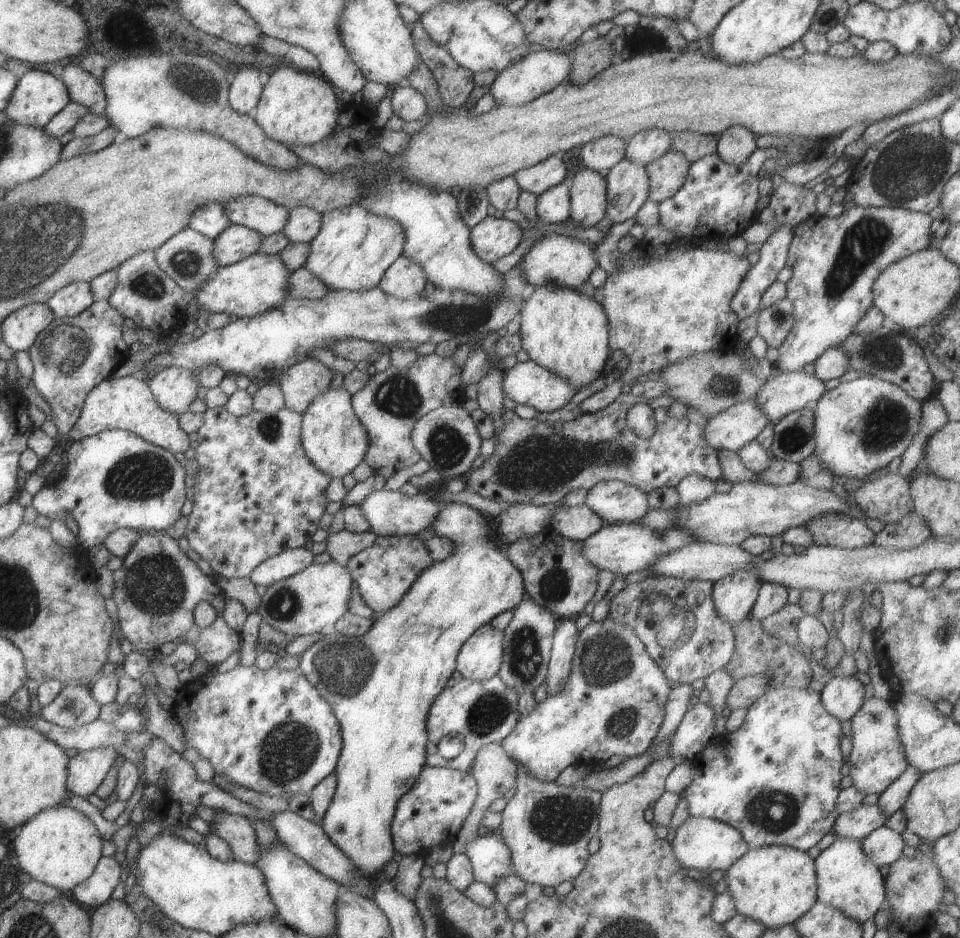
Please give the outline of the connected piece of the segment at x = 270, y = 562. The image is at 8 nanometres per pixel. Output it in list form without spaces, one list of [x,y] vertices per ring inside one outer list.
[[[304,547],[284,550],[284,552],[261,562],[248,574],[248,578],[252,580],[254,586],[263,584],[269,587],[279,580],[290,579],[290,576],[308,568],[313,563],[313,558],[313,552]]]

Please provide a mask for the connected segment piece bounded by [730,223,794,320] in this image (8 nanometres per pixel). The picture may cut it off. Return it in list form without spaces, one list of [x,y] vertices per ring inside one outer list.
[[[778,224],[776,230],[760,248],[760,260],[742,278],[742,284],[730,302],[738,320],[752,316],[768,287],[777,280],[776,276],[787,264],[787,256],[792,242],[793,224]]]

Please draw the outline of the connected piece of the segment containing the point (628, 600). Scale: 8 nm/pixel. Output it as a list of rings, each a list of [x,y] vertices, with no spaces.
[[[651,576],[641,582],[627,584],[616,596],[611,598],[609,617],[618,624],[632,628],[648,654],[662,668],[666,678],[673,683],[689,684],[698,678],[705,679],[712,672],[724,669],[732,660],[735,651],[733,624],[716,612],[713,600],[714,584],[710,581],[684,580]]]

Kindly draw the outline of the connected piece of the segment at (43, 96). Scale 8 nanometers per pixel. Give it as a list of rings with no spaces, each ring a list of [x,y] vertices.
[[[48,68],[32,69],[27,70],[18,80],[4,114],[8,116],[8,120],[12,120],[12,124],[44,129],[44,126],[52,120],[52,117],[56,116],[70,101],[68,88],[66,88],[62,79],[59,80],[54,77],[49,73]]]

